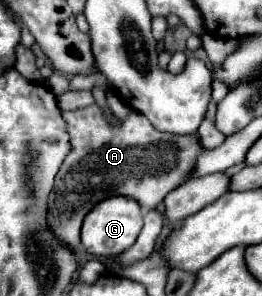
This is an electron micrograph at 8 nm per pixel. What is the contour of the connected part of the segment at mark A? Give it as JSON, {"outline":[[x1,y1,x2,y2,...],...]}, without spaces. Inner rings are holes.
{"outline":[[97,104,63,112,67,120,67,132,71,136,71,154,65,158,61,170,55,176,55,188,49,194,49,226,55,236,69,244,71,250,79,250,79,230,85,214,103,198,123,194,135,198,145,210,153,210,163,202,165,194,191,178,197,166,197,156,205,152,197,134,169,134,159,132,151,122,131,110,127,120,109,124,105,112]]}

